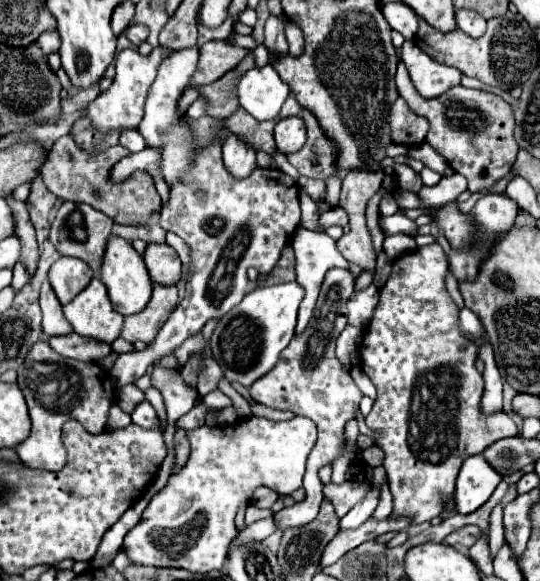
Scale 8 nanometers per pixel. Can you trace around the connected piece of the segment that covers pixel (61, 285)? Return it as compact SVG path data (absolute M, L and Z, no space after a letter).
M60 257L52 269L50 269L50 285L62 305L70 303L72 297L76 297L94 277L94 271L86 265L80 263L80 259L72 257Z

